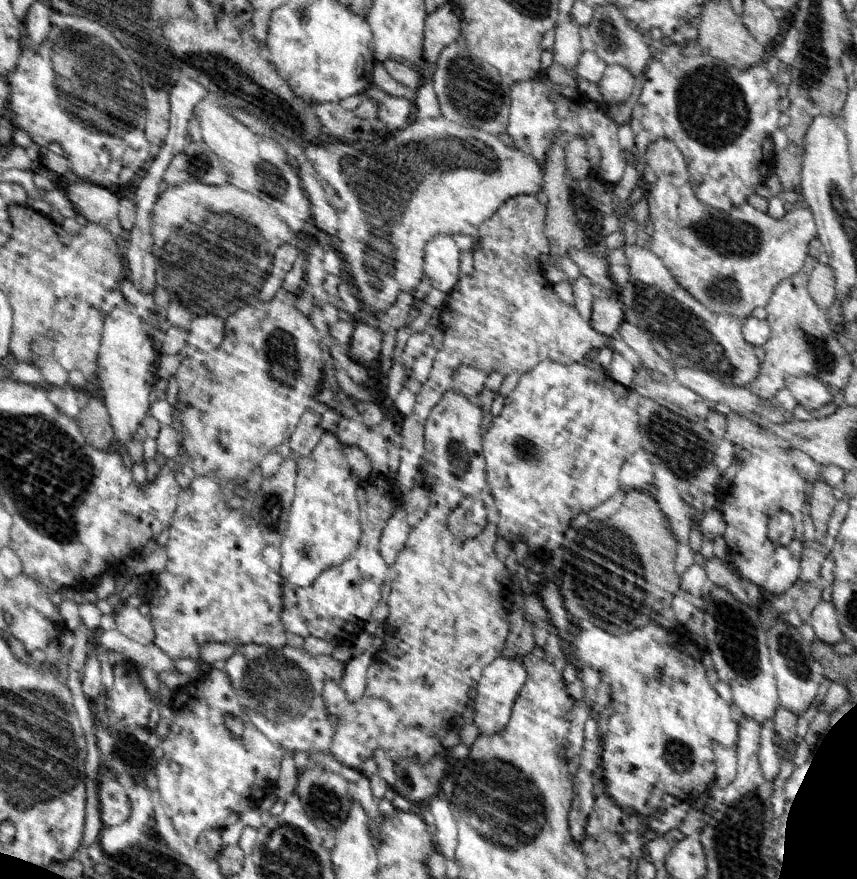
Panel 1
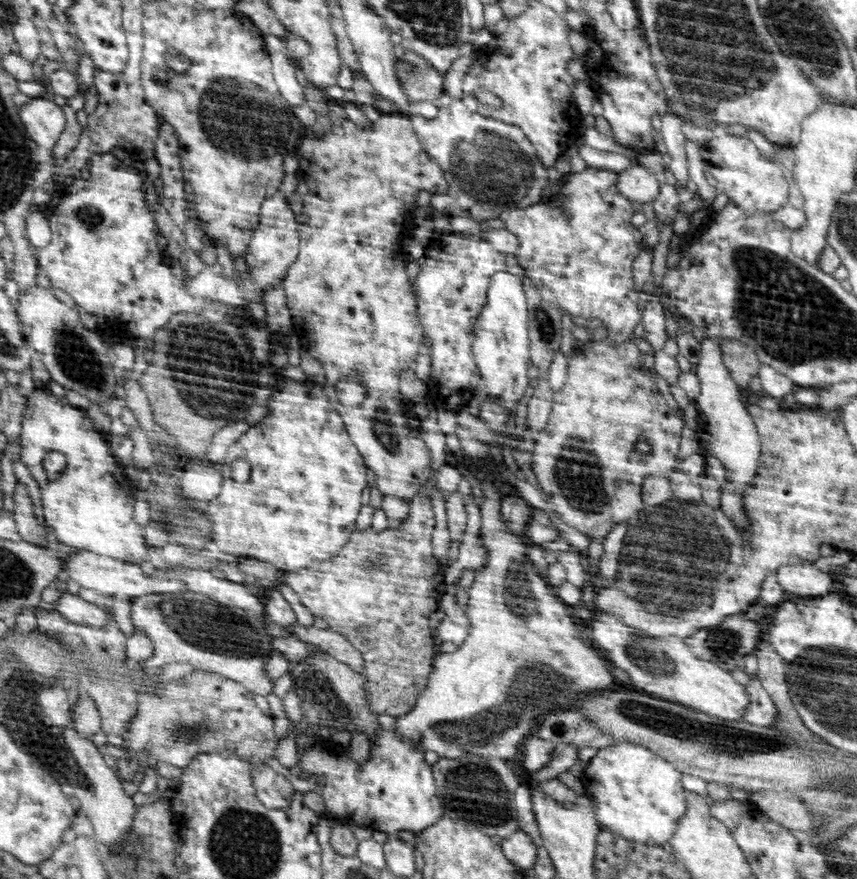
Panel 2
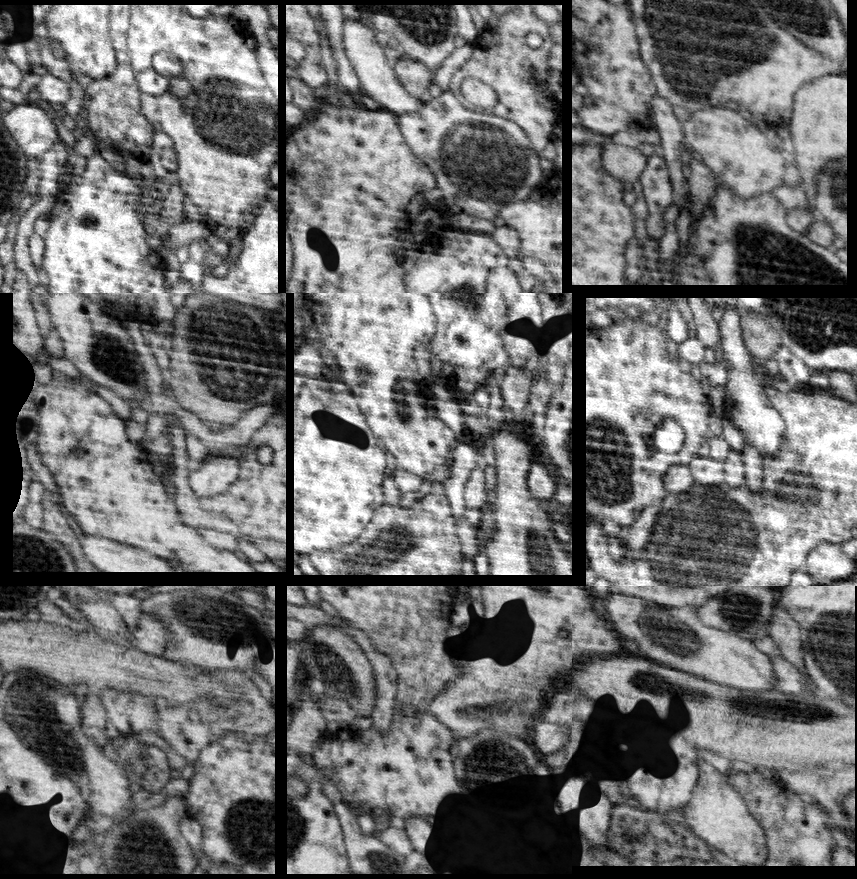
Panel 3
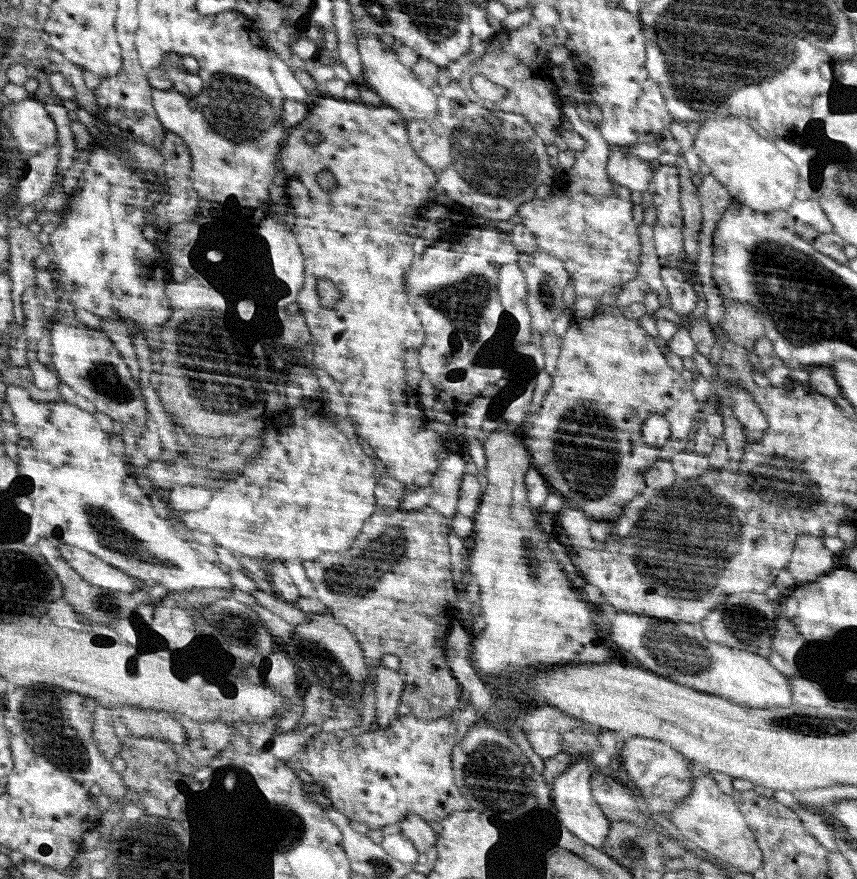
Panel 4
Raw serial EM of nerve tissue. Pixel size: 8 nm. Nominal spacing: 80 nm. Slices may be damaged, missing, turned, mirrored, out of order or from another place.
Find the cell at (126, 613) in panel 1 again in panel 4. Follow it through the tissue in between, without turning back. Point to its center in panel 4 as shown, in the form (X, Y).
(628, 170)

